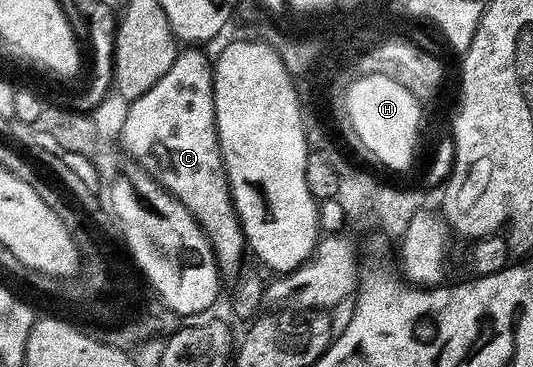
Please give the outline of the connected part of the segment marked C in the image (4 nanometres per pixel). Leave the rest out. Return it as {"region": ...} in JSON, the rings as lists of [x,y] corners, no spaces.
{"region":[[[196,45],[189,46],[187,49],[180,49],[176,52],[176,59],[173,64],[170,65],[170,69],[166,73],[162,74],[162,77],[158,78],[158,81],[151,85],[150,89],[146,90],[146,93],[142,93],[140,97],[129,102],[127,104],[128,112],[124,115],[124,120],[120,123],[120,143],[124,146],[124,155],[127,158],[133,159],[136,163],[140,163],[142,169],[147,171],[153,180],[161,188],[167,190],[173,197],[177,198],[194,216],[197,223],[200,224],[200,228],[204,230],[205,235],[208,236],[209,243],[212,244],[212,251],[216,255],[217,264],[225,276],[241,274],[240,262],[244,259],[244,253],[246,255],[246,244],[244,240],[243,229],[240,225],[240,219],[236,215],[235,205],[232,200],[232,192],[229,190],[227,169],[224,167],[223,154],[220,151],[219,133],[216,128],[216,98],[214,97],[214,85],[212,84],[212,77],[214,74],[214,63],[211,58],[207,59],[203,55],[201,48]]]}

